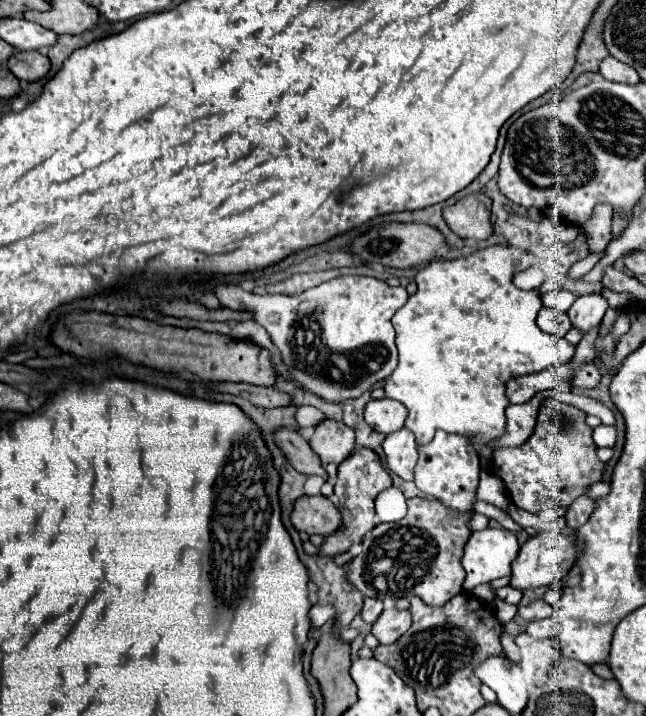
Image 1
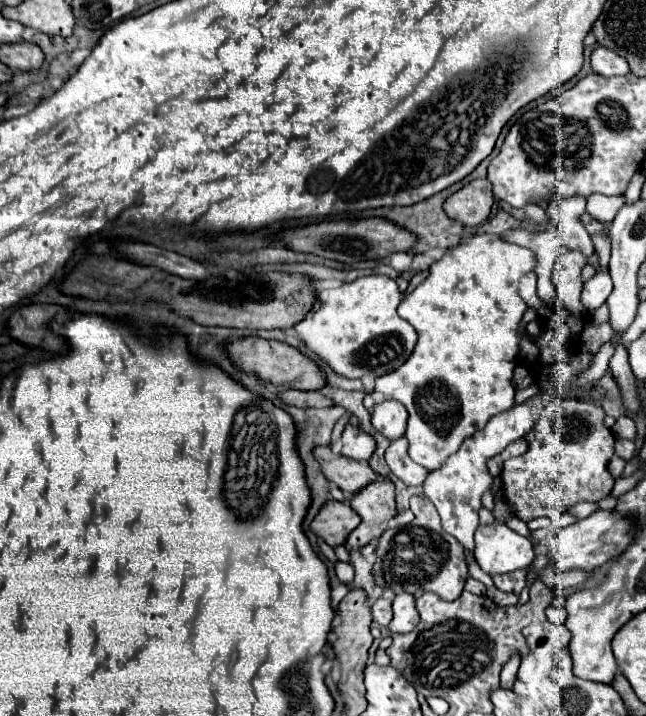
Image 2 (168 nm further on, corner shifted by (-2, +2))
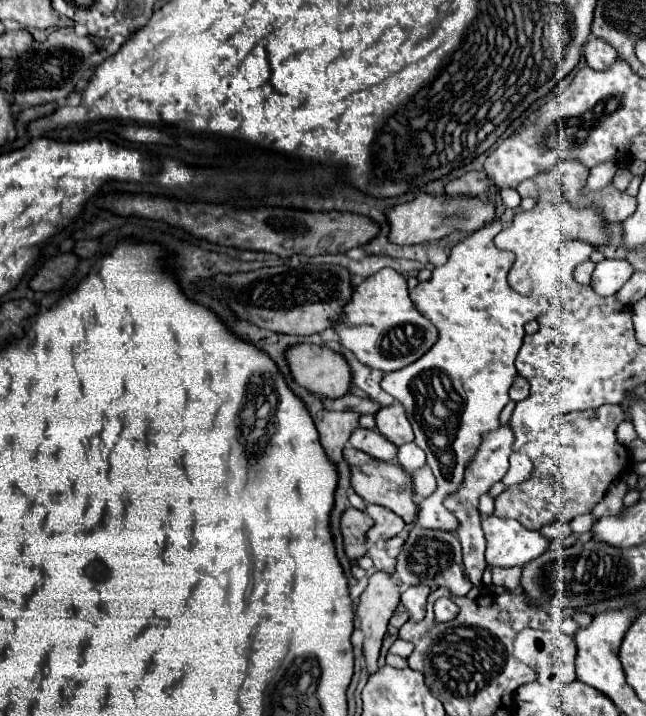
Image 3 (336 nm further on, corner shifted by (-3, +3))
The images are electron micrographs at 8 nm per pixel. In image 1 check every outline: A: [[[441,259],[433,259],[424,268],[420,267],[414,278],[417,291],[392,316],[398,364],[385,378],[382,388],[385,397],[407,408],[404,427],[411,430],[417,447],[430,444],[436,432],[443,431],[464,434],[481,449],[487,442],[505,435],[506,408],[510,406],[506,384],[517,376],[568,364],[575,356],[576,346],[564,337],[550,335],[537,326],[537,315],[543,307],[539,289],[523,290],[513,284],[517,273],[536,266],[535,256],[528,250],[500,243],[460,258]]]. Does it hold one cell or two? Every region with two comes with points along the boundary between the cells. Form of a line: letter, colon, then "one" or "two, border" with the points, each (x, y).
A: one

